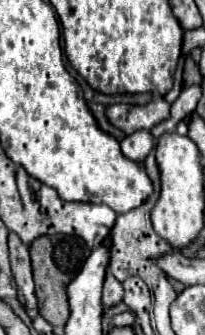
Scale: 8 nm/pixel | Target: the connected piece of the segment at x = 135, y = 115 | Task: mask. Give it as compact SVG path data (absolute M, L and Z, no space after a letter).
M163 98L151 100L145 106L127 106L127 104L113 104L105 110L109 122L119 128L123 134L133 134L143 128L153 128L155 124L169 118L169 104Z

